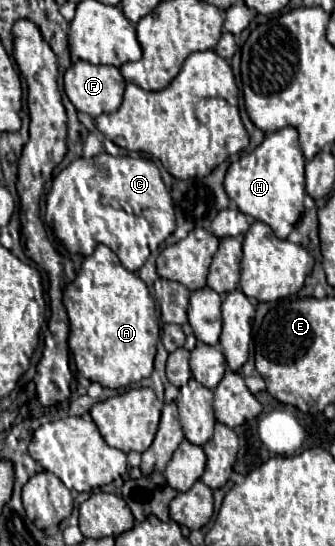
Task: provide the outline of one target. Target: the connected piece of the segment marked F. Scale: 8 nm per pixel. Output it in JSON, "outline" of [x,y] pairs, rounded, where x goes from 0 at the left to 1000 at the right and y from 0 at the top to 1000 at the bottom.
{"outline":[[[224,112],[200,130],[194,130],[194,170],[206,185],[224,192],[230,203],[260,207],[266,214],[296,214],[301,207],[337,207],[355,200],[367,167],[373,167],[373,145],[355,134],[349,123],[337,119],[278,119],[266,112]]]}

